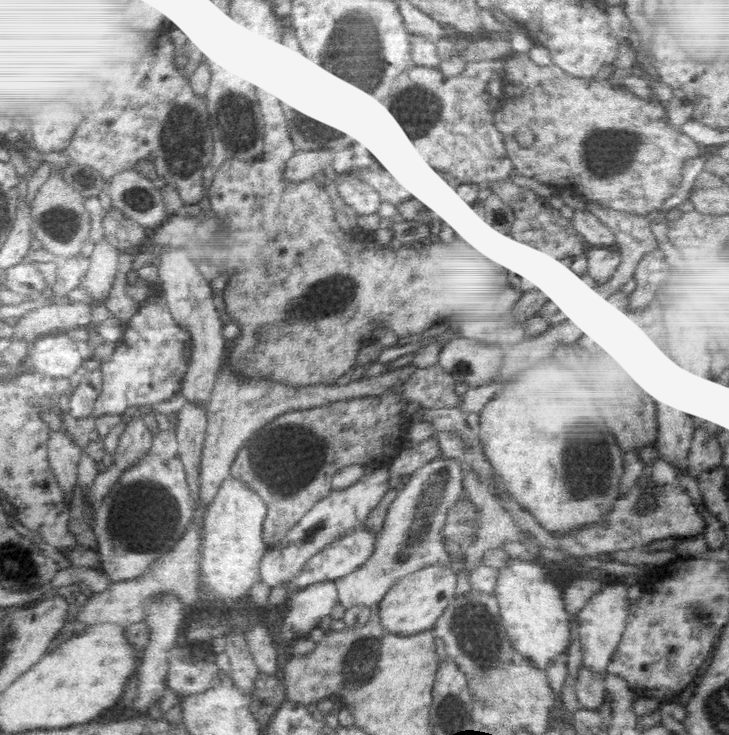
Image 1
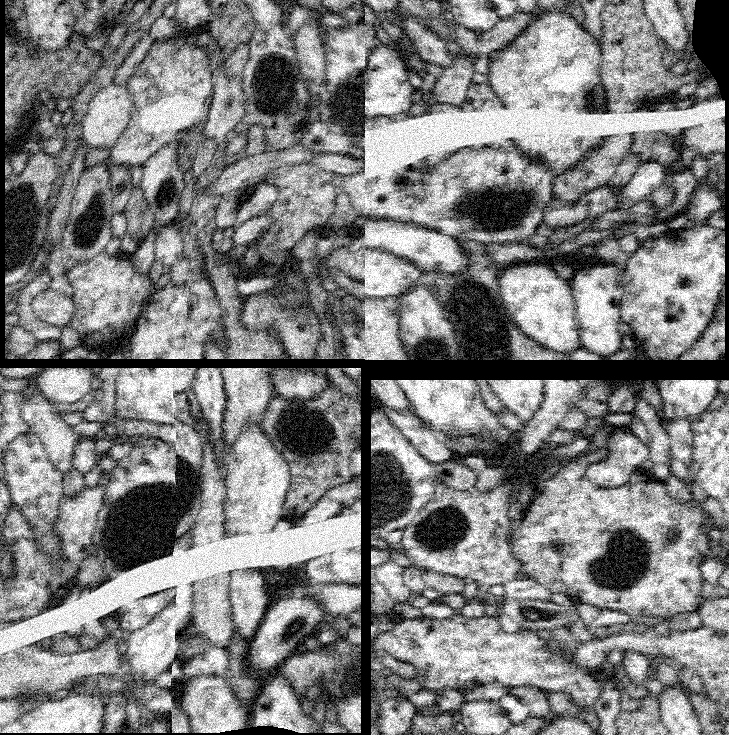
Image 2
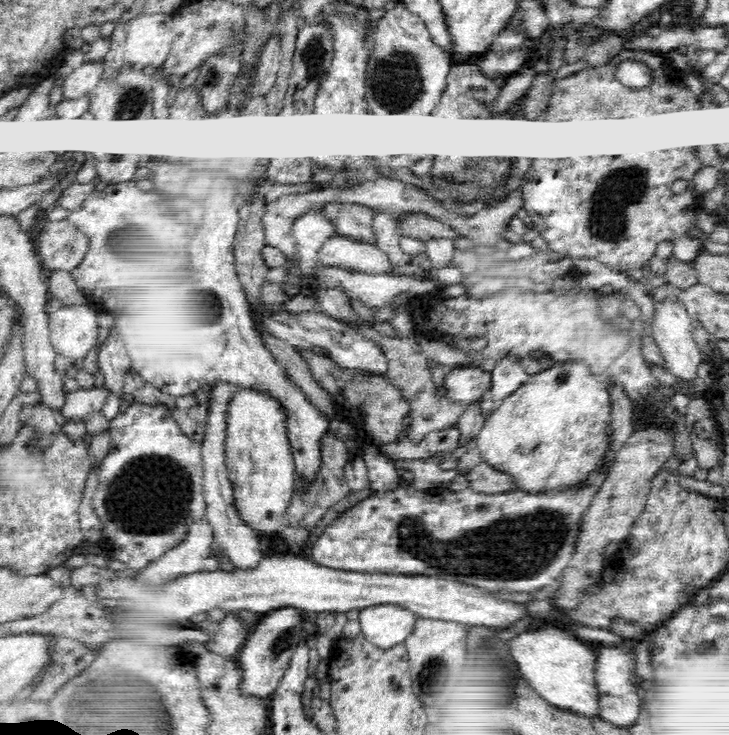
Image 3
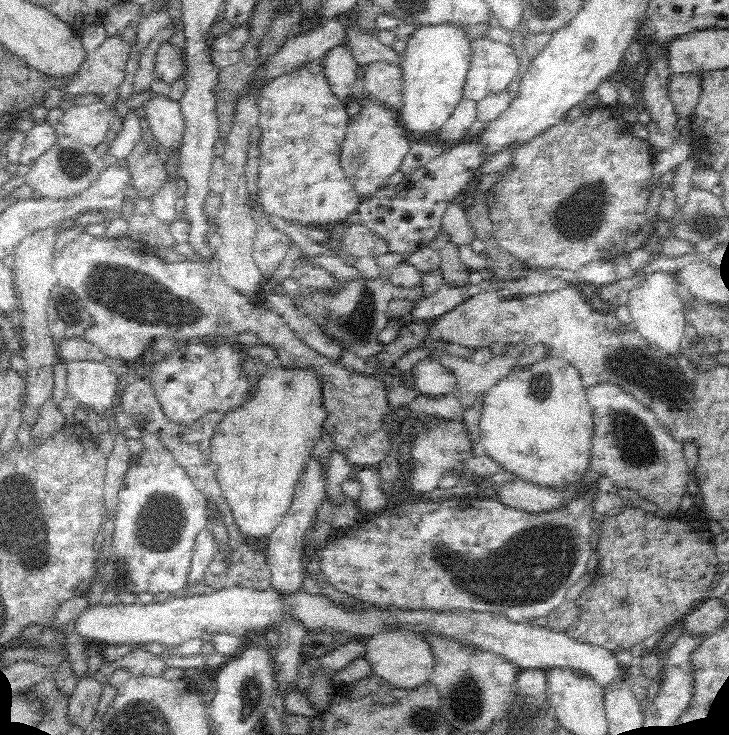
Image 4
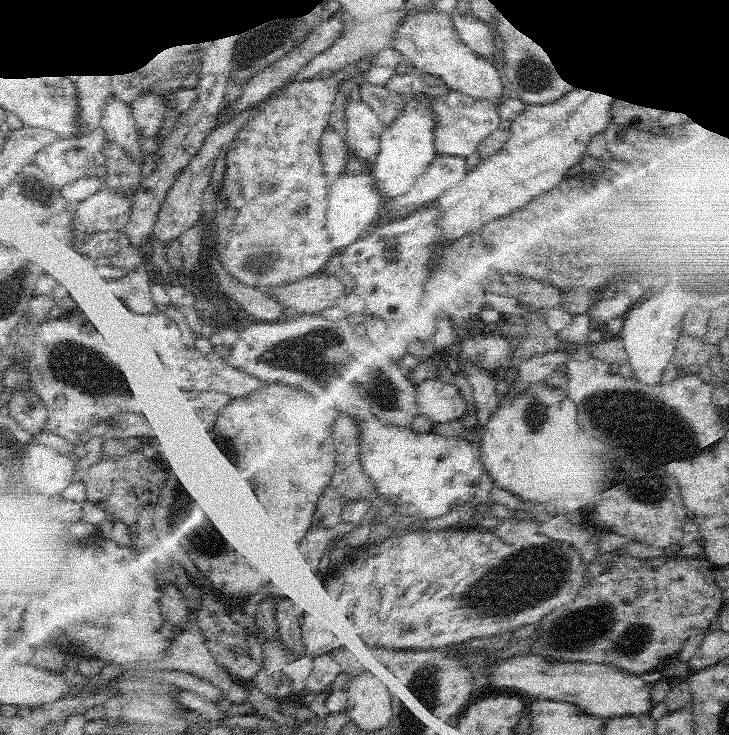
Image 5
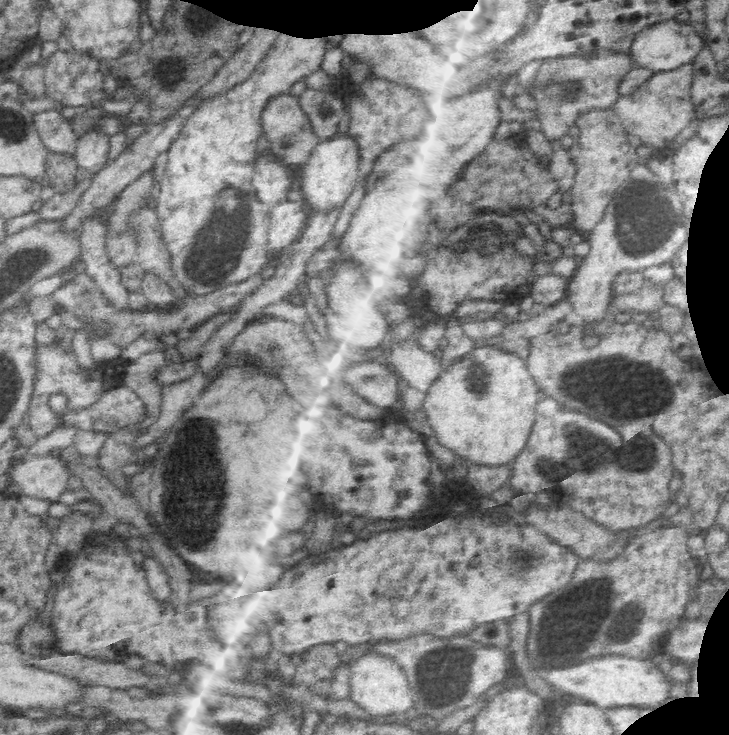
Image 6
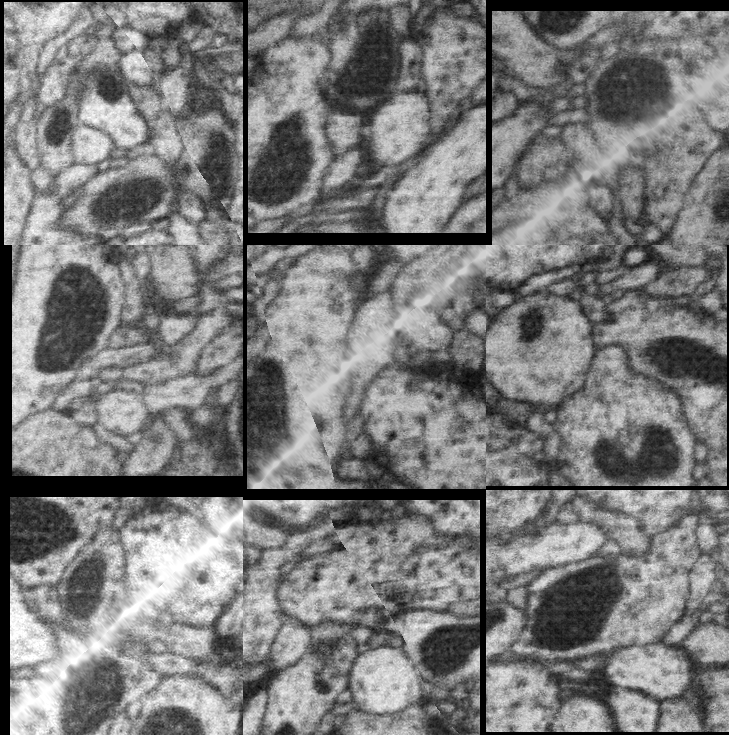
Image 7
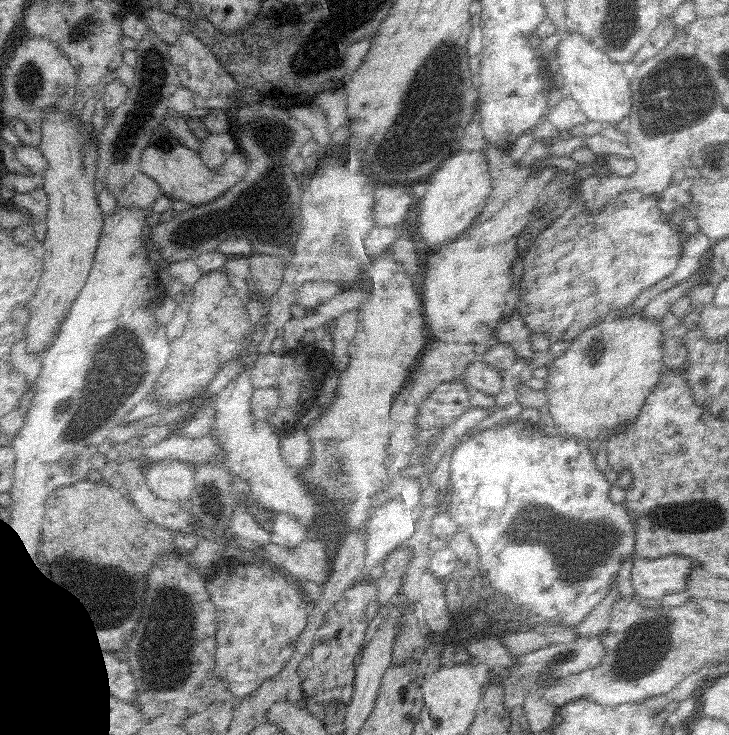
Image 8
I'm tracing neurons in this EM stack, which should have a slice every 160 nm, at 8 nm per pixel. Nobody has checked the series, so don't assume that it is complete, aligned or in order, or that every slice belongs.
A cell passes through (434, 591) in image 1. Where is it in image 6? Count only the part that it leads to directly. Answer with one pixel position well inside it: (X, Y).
(377, 685)

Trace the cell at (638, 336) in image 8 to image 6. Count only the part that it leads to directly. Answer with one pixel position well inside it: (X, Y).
(483, 408)

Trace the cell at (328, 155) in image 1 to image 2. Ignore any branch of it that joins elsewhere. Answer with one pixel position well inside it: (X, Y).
(249, 171)

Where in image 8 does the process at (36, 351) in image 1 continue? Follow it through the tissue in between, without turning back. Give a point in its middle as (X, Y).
(174, 481)

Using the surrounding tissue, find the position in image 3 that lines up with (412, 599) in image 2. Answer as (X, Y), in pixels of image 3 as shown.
(431, 255)

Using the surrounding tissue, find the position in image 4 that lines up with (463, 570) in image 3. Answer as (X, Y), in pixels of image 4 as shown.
(494, 594)

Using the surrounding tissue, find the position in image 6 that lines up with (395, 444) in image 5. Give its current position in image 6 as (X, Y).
(343, 440)

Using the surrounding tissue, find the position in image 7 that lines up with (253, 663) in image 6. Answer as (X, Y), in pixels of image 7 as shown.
(264, 647)

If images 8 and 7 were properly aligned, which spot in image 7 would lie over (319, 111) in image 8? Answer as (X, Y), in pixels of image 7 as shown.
(264, 28)

